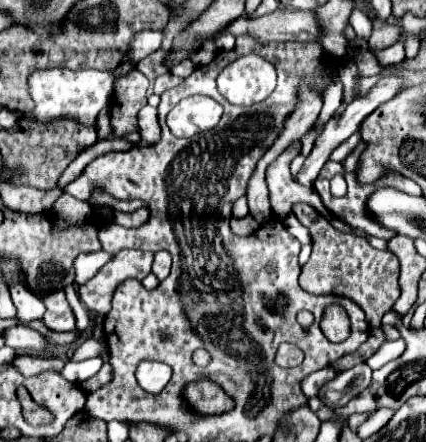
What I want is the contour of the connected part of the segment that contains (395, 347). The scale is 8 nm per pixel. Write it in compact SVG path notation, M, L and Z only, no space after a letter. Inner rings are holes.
M403 339L385 341L385 343L381 345L381 349L379 349L375 355L371 355L365 363L375 371L375 369L383 367L385 363L389 363L389 361L397 359L399 355L403 355L403 351L405 351L405 341L403 341Z

